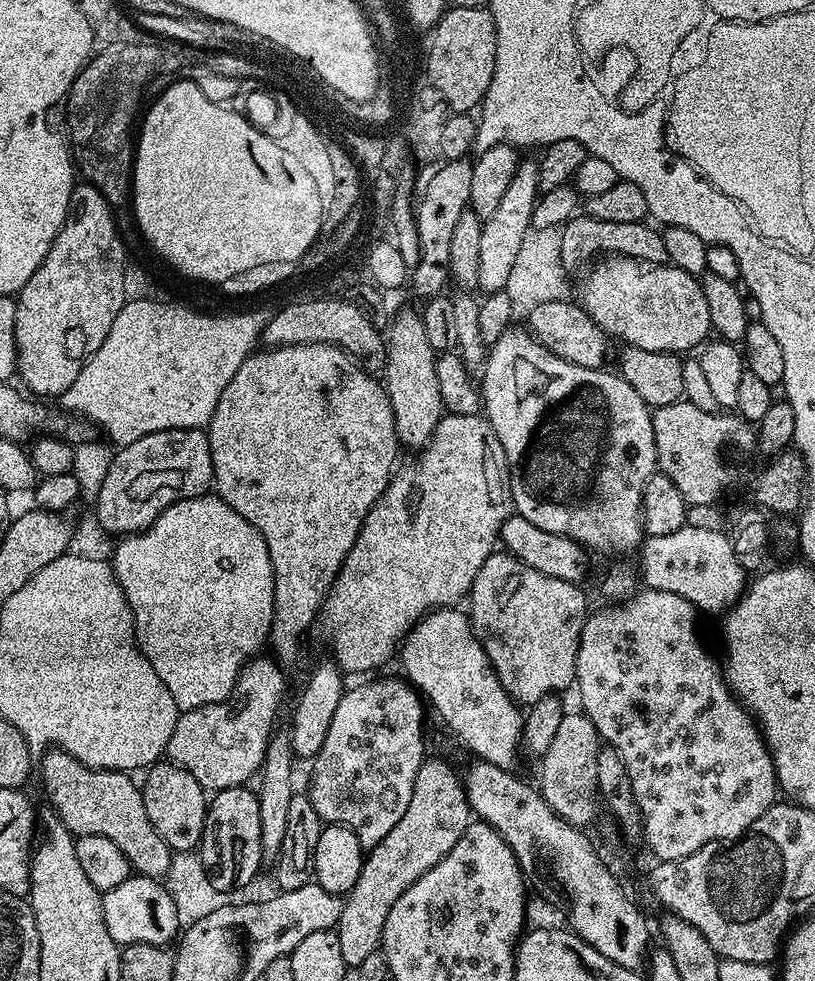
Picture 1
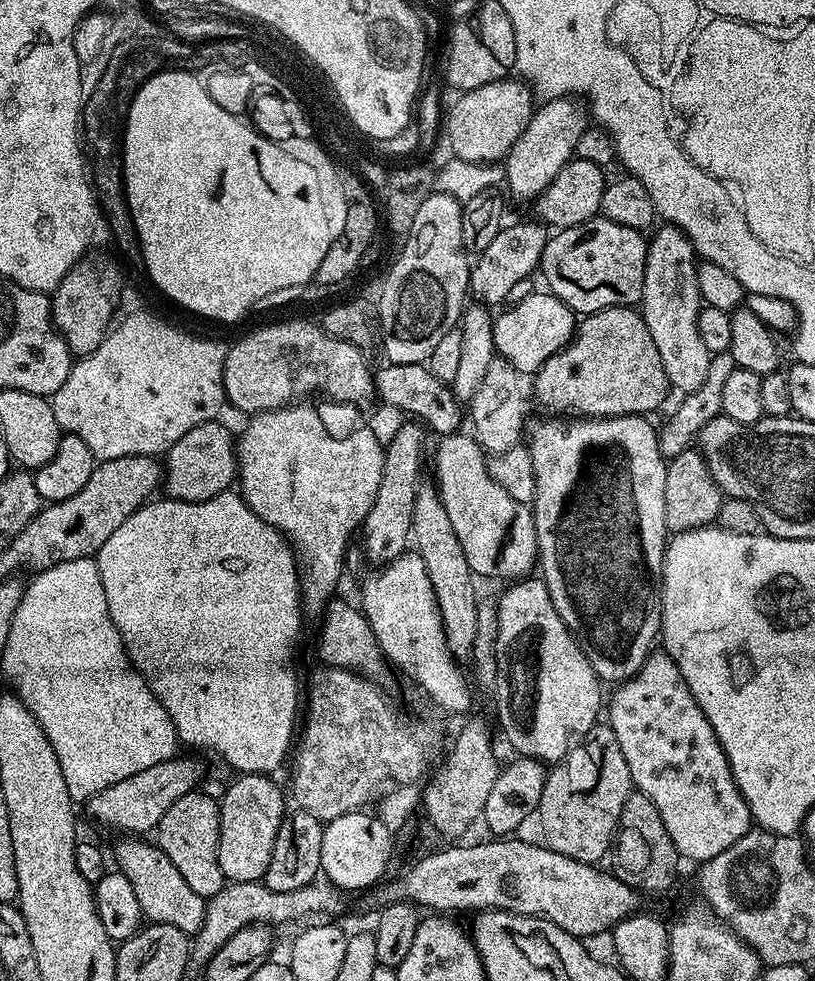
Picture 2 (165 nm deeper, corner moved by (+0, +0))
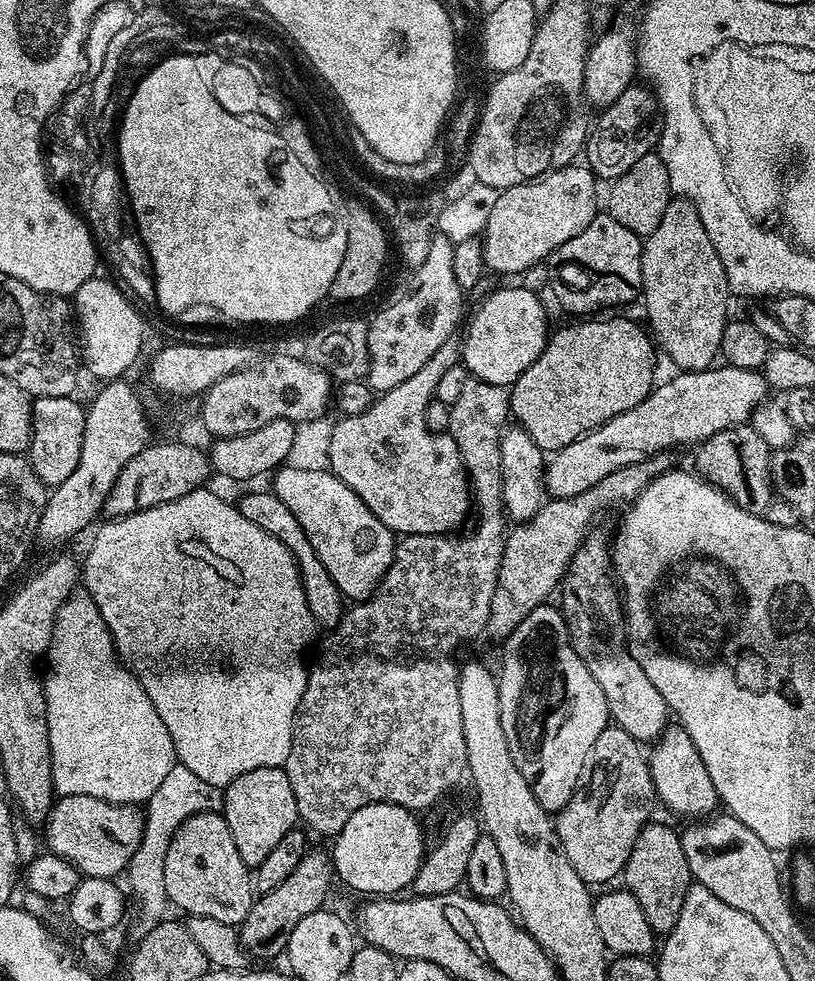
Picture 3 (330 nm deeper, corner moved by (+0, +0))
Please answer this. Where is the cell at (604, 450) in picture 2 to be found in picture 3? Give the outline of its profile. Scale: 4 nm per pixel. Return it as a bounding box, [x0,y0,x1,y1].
[558,535,670,744]

